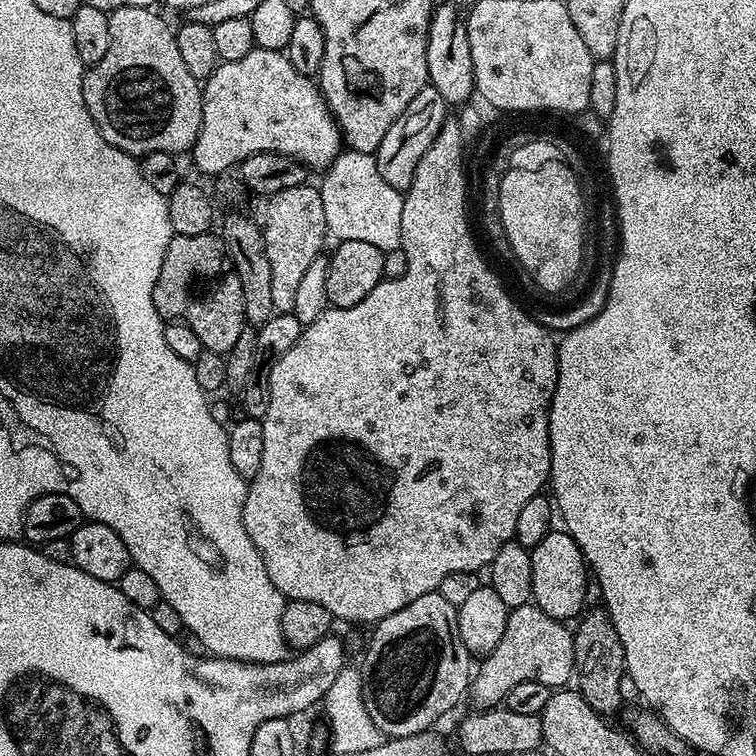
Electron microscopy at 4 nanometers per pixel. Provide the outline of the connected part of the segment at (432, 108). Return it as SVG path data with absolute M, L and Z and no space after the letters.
M426 86L422 90L418 90L418 94L414 94L414 99L411 100L406 111L400 115L398 122L394 122L394 126L390 126L390 130L386 130L386 138L382 138L374 155L378 174L394 190L401 194L407 192L414 182L414 170L418 170L418 162L422 162L422 154L426 154L426 150L430 150L430 142L434 142L438 130L442 128L449 114L450 106L442 98L442 94L438 94L438 90L434 90L431 86Z

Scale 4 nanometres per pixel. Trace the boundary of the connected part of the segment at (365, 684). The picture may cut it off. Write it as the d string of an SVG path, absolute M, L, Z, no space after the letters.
M437 590L422 594L422 598L414 598L410 606L394 610L394 614L376 621L371 629L372 641L364 652L364 665L358 668L362 702L366 706L366 714L370 714L374 726L378 726L385 737L414 735L431 729L432 723L439 716L446 715L469 691L474 660L466 646L462 646L462 638L458 634L457 605L451 604L442 593Z

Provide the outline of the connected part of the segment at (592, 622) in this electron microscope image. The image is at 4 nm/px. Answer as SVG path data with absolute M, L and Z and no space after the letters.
M585 611L575 625L572 641L574 642L574 662L576 663L575 687L599 716L612 718L612 715L622 707L619 683L626 675L626 669L622 638L618 638L618 630L614 630L614 622L608 616L607 611Z

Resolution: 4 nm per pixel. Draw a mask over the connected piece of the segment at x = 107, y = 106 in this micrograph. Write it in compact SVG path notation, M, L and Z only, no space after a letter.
M122 6L109 12L110 46L106 46L105 56L85 71L82 82L86 110L90 110L90 118L94 118L106 142L137 158L155 152L187 153L198 138L202 122L204 98L201 81L186 70L178 51L173 25L168 25L158 13L138 6Z

